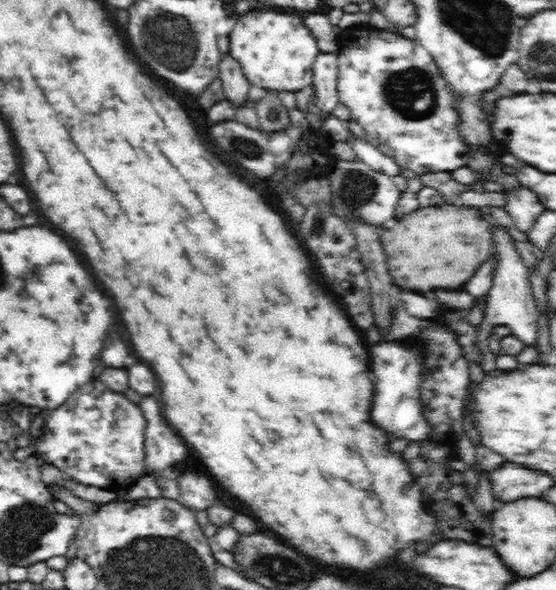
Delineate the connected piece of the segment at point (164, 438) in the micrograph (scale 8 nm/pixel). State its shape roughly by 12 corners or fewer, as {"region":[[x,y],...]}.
{"region":[[156,397],[139,406],[147,423],[144,473],[177,468],[186,445],[168,427]]}

